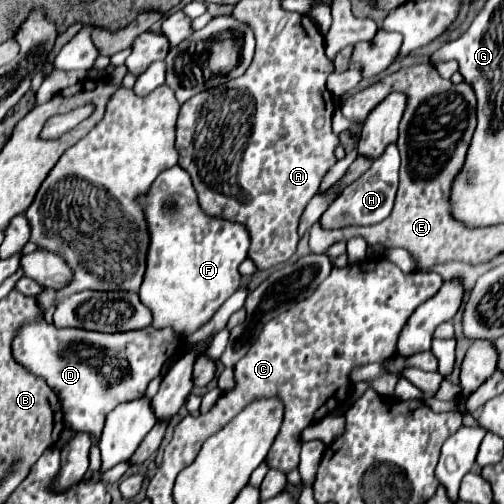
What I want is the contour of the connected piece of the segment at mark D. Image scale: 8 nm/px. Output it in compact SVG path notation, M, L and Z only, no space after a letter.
M38 322L28 324L20 330L20 334L14 338L14 356L20 364L24 364L30 372L46 378L50 388L58 394L64 412L68 414L68 424L78 432L92 432L100 436L104 428L104 420L110 410L114 410L122 402L136 400L144 394L148 382L156 378L162 370L162 366L168 362L168 350L170 344L176 342L180 346L180 336L172 328L142 328L142 330L128 330L128 332L90 332L84 328L62 328L56 330L52 324Z

